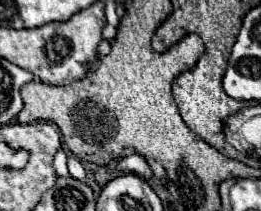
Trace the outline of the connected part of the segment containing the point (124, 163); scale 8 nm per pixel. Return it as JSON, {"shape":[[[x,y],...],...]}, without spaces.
{"shape":[[[132,153],[132,155],[126,155],[126,157],[120,157],[118,161],[118,171],[128,171],[128,173],[136,173],[140,177],[144,177],[146,181],[154,177],[154,171],[152,167],[148,165],[146,157],[140,155],[140,153]]]}

